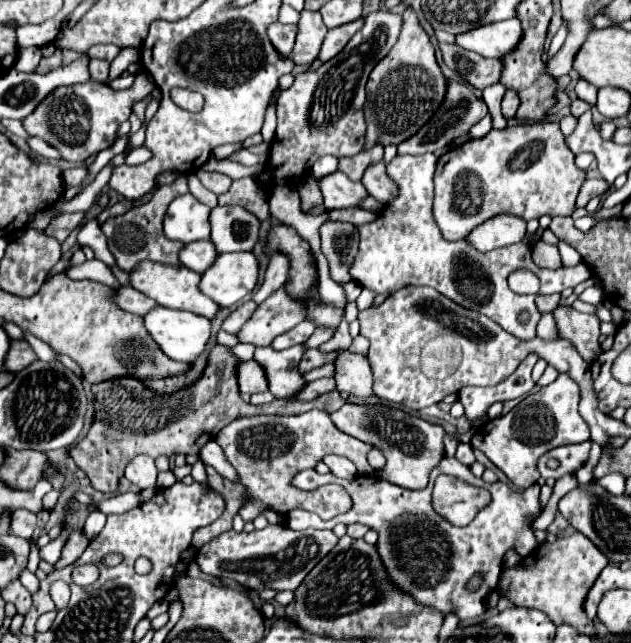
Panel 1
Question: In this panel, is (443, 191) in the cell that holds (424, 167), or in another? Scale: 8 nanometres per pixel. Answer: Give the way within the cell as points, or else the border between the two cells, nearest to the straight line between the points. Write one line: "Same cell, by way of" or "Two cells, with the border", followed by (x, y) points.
Two cells, with the border (438, 157), (438, 165), (434, 174), (433, 213), (435, 221), (440, 227), (444, 238), (456, 241), (467, 237)

